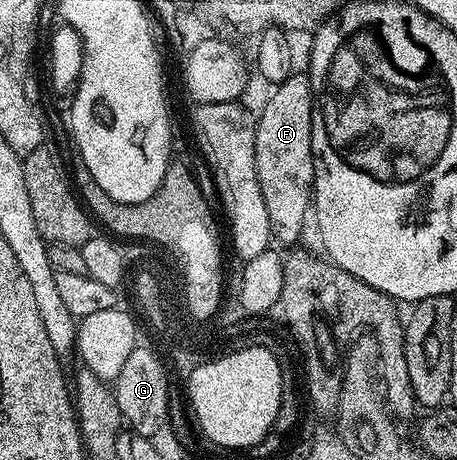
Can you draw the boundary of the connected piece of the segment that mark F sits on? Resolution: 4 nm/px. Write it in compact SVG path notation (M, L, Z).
M292 73L287 80L275 88L276 91L264 103L264 112L256 119L256 168L258 181L262 185L262 201L266 201L266 214L270 217L273 240L278 244L296 245L304 231L304 218L309 218L310 204L314 199L312 178L312 87L303 74Z

